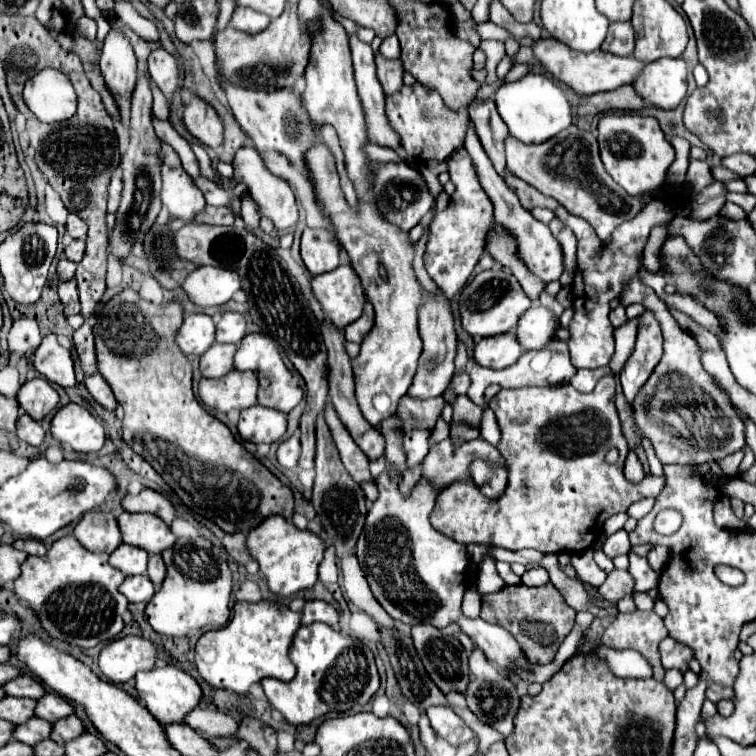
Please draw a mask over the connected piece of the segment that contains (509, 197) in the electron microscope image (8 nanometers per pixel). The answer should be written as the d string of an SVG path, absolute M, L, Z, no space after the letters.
M468 128L466 134L466 142L464 148L468 150L468 154L472 156L478 176L480 176L480 184L484 186L486 194L490 196L490 200L494 202L494 216L496 216L496 224L500 228L506 228L506 232L510 232L518 244L518 258L522 258L522 262L530 268L530 272L534 272L534 276L538 276L542 282L552 282L558 280L562 274L562 248L558 244L558 240L552 236L550 228L546 224L540 224L526 208L522 208L522 204L518 202L518 196L514 196L514 192L504 184L504 180L498 176L498 172L494 170L490 158L486 156L474 128Z

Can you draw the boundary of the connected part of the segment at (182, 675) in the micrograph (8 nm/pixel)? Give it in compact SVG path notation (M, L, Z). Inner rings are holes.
M166 666L166 668L152 668L148 672L138 672L136 674L136 690L140 696L140 702L162 722L162 724L174 724L174 722L184 722L186 714L194 710L200 700L202 700L202 690L198 682L186 674L184 670L176 666Z

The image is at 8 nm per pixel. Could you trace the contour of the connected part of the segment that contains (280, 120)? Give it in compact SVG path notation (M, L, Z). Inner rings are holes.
M224 84L224 92L226 92L226 98L228 98L228 104L232 108L232 114L236 118L236 122L252 136L258 152L276 152L280 156L284 156L286 160L290 160L290 164L310 182L314 184L314 178L312 178L312 172L306 164L306 150L312 148L314 144L322 142L330 148L330 152L334 154L336 158L336 168L338 168L338 174L340 174L340 184L342 184L342 190L344 190L344 196L350 204L350 208L358 210L358 196L356 196L356 190L352 186L352 180L346 176L346 164L344 164L344 154L340 150L340 144L338 144L338 136L334 132L334 128L330 126L320 126L320 130L310 124L310 118L306 116L306 108L302 108L302 96L296 94L294 88L276 88L276 90L244 90L240 86L234 86L234 84Z

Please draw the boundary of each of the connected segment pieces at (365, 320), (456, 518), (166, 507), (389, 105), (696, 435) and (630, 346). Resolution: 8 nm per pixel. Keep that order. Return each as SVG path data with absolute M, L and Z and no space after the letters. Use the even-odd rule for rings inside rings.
M366 300L362 316L344 328L344 338L360 344L362 338L366 336L366 332L372 328L372 324L374 324L374 310L372 310L372 304Z
M612 374L602 376L596 382L596 388L590 394L578 392L570 384L562 386L548 386L548 388L512 388L500 390L492 400L490 408L494 410L502 440L498 444L500 454L508 462L508 488L498 500L488 500L480 494L480 488L466 482L456 482L450 488L442 490L434 512L430 516L432 526L458 540L462 544L494 544L508 550L522 550L522 548L536 548L540 552L582 552L590 548L596 538L602 534L604 522L618 512L626 512L630 504L658 496L662 492L664 480L656 476L646 476L638 484L624 478L624 464L622 460L628 454L628 442L620 430L620 418L614 406L616 382ZM610 448L620 450L620 460L616 464L608 464L606 452Z
M142 490L138 496L126 494L124 500L122 500L122 506L128 512L150 512L150 514L156 514L166 524L172 524L172 520L176 518L176 510L168 502L168 498L164 498L162 494L158 494L154 490Z
M420 82L402 86L394 96L386 96L386 114L402 138L404 152L416 160L448 160L454 150L462 148L462 132L466 132L466 124L470 124L468 112L448 110L440 94Z
M634 276L624 288L620 302L626 306L634 302L644 304L650 312L654 312L664 334L662 360L650 374L650 380L646 380L646 384L640 388L632 404L634 422L644 432L644 436L650 438L656 458L662 464L692 466L722 460L724 456L744 448L744 422L738 418L730 398L702 368L702 348L698 346L696 338L678 326L668 306L656 296L652 288L644 286L638 276Z
M638 318L628 320L622 328L614 330L614 338L616 338L616 350L614 356L610 358L610 370L612 374L618 374L624 366L624 362L630 358L630 352L634 350L634 340L636 340L636 330L638 330Z

